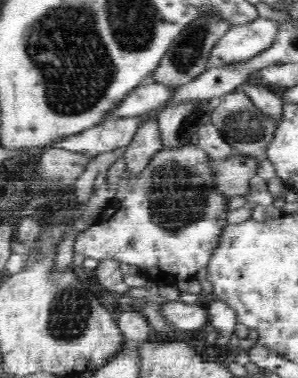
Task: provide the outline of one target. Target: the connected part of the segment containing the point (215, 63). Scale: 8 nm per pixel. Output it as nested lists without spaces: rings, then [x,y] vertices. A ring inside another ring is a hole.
[[[257,17],[245,24],[232,24],[208,52],[206,63],[211,67],[222,67],[254,57],[265,50],[276,33],[276,24]]]

